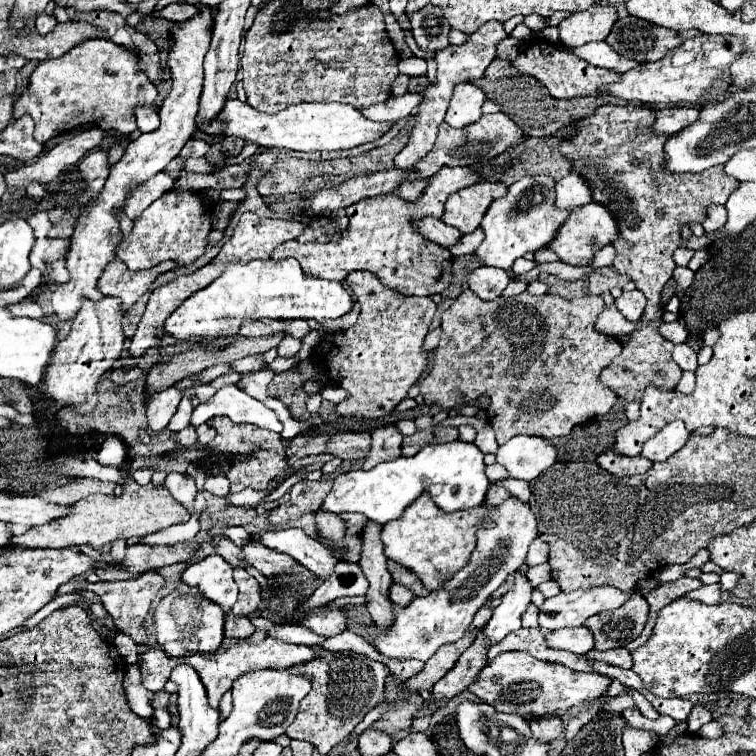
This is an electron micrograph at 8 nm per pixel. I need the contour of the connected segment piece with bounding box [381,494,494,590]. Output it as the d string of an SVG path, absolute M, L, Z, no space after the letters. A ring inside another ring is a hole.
M421 494L417 502L405 508L401 518L383 526L381 540L385 544L385 556L413 570L429 590L435 590L443 584L445 576L455 574L461 566L469 562L469 556L477 544L475 532L494 526L489 512L491 510L486 505L461 512L443 512L435 506L429 494Z

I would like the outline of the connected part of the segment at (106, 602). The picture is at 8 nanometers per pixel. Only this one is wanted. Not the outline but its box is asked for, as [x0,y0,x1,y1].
[57,570,165,654]

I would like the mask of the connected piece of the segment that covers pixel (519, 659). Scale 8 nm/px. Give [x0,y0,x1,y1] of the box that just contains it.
[469,652,611,716]

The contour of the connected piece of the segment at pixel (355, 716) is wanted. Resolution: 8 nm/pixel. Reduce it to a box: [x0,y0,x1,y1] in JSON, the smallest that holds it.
[285,650,387,754]

